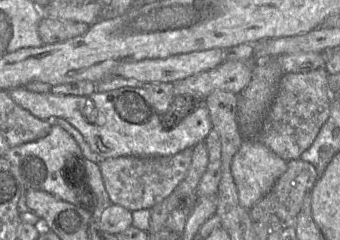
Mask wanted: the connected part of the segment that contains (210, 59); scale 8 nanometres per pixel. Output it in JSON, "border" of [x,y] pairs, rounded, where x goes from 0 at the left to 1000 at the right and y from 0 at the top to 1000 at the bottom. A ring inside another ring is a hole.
{"border":[[[629,200],[521,225],[491,242],[365,263],[341,283],[335,317],[400,329],[418,350],[512,346],[629,288],[656,258],[659,208]]]}

